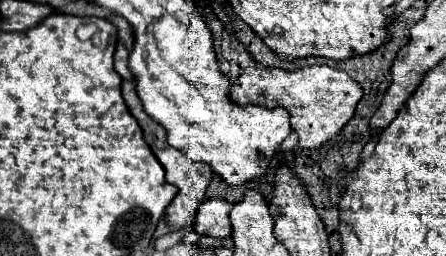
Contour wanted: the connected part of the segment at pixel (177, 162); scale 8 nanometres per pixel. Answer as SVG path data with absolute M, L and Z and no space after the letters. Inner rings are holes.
M122 81L122 97L124 97L126 105L130 107L130 113L134 113L136 121L140 123L140 127L142 127L142 131L144 131L146 143L150 145L150 149L154 151L154 155L158 157L158 161L160 161L162 167L166 169L166 181L178 187L178 195L172 199L172 203L170 203L168 209L166 209L166 221L172 225L172 229L188 229L188 227L192 225L192 221L194 221L194 215L196 215L198 205L200 205L202 199L204 199L206 187L208 187L208 183L210 183L210 179L212 179L212 169L210 169L210 165L206 165L206 163L190 161L190 157L186 157L186 153L180 153L178 149L174 149L172 145L166 143L164 129L146 115L146 111L142 109L142 101L140 101L140 97L136 95L136 89L134 89L134 83L132 83L132 81Z

